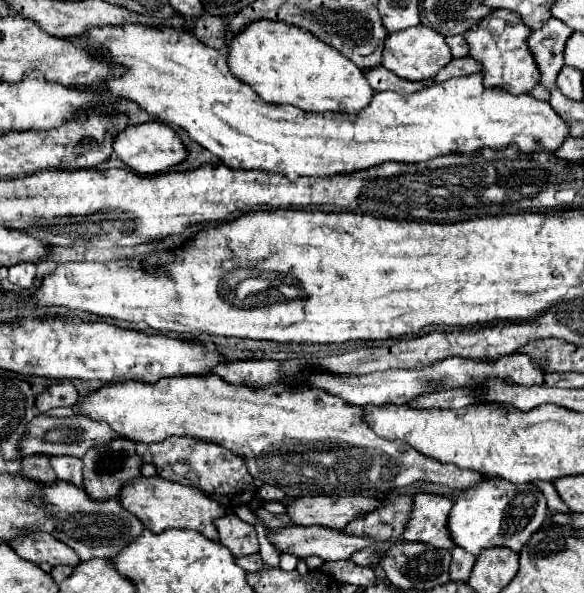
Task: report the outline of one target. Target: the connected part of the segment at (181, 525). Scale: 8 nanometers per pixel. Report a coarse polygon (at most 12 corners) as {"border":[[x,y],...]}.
{"border":[[140,477],[118,501],[154,533],[212,541],[226,509],[198,489]]}

